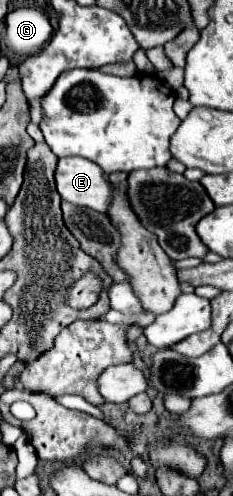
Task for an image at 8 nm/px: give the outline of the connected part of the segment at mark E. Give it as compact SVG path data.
M62 157L58 161L54 179L56 189L64 201L100 213L108 211L112 187L96 163L84 157Z

